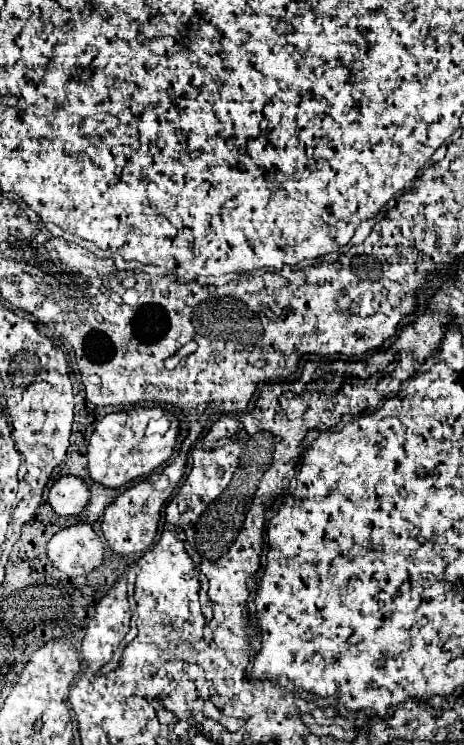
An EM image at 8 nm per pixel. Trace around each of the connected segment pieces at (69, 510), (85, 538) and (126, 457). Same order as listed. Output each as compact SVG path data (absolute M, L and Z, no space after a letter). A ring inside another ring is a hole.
M63 475L49 489L49 505L61 517L79 515L89 503L89 487L75 475Z
M79 523L51 537L47 543L47 557L61 573L79 577L91 573L103 561L103 543L91 525Z
M139 407L139 409L131 409L131 411L119 411L119 413L111 413L105 415L87 445L87 459L89 459L89 477L109 489L119 489L121 485L127 485L129 481L151 473L155 467L159 467L161 463L165 463L175 447L175 439L177 439L176 417L168 410L161 407ZM163 416L167 416L170 420L170 426L165 435L152 434L146 436L147 423L150 420L158 420Z

